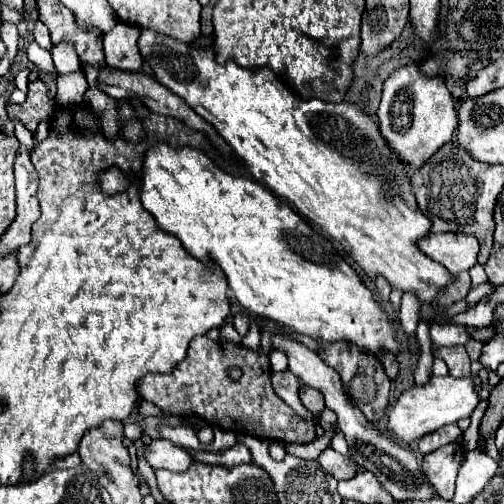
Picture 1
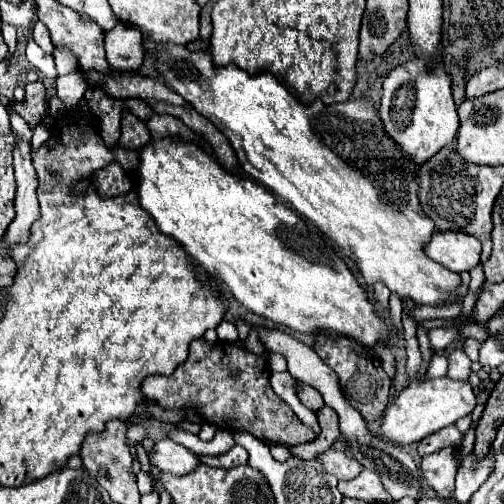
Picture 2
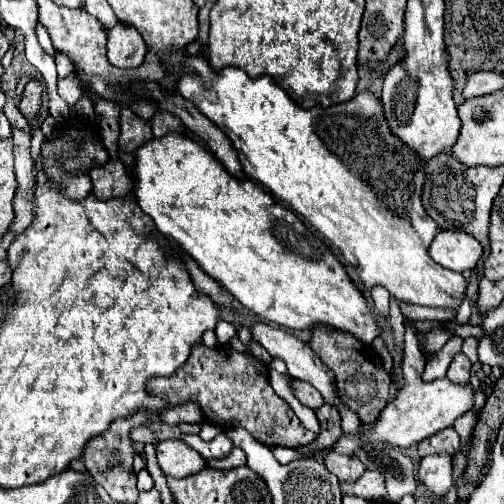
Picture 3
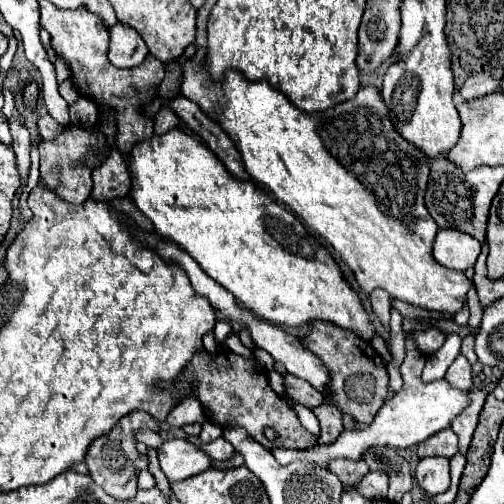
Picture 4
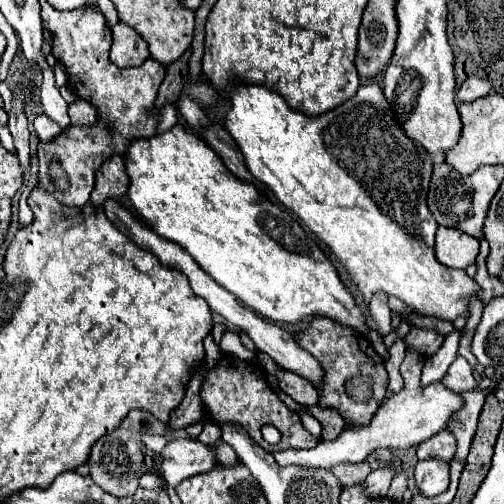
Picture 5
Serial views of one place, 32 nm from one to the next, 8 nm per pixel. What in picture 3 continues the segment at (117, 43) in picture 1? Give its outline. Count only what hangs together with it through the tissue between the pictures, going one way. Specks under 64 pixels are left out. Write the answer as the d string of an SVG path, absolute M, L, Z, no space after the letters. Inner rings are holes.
M118 22L108 30L108 60L116 68L138 68L146 52L148 48L136 28Z

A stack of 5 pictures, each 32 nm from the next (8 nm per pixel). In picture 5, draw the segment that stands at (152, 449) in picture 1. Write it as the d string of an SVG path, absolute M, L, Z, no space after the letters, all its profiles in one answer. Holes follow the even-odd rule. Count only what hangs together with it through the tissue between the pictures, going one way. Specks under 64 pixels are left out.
M170 440L160 456L162 456L160 472L168 482L168 490L172 490L172 494L180 480L208 472L218 464L214 448L198 440Z

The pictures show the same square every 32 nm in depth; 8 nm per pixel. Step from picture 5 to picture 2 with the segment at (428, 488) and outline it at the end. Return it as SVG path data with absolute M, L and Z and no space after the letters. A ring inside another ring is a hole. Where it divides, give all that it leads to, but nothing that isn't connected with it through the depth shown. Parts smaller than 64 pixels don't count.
M444 450L422 458L420 476L440 498L448 500L454 492L454 476L458 468L458 450Z

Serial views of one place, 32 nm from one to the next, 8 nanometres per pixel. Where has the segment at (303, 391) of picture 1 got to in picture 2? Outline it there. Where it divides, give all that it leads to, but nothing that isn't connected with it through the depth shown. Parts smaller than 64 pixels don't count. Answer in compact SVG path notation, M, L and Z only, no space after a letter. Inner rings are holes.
M298 382L296 384L296 392L298 392L298 398L300 398L300 402L304 404L304 406L308 406L310 410L320 410L322 406L324 406L324 400L322 400L322 396L320 396L320 392L316 392L316 388L312 388L312 386L308 386L308 384L302 384L302 382Z

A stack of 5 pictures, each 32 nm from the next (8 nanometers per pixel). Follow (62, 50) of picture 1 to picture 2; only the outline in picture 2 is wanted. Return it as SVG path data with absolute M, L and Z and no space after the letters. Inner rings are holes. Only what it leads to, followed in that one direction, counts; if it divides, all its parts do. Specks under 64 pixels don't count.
M58 48L54 50L54 60L56 60L56 68L58 68L58 76L66 76L70 72L76 70L76 62L72 60L72 56L68 56L68 52L60 52Z

